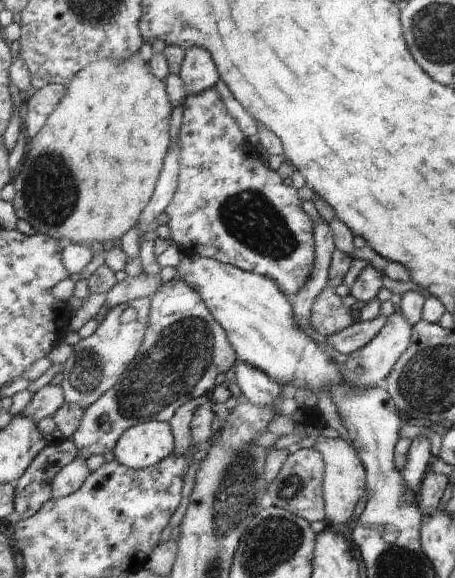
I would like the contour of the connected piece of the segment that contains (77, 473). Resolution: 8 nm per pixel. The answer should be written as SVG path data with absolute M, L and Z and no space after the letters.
M79 456L70 465L67 465L56 477L53 483L53 492L56 498L63 498L80 491L92 469L84 456Z

